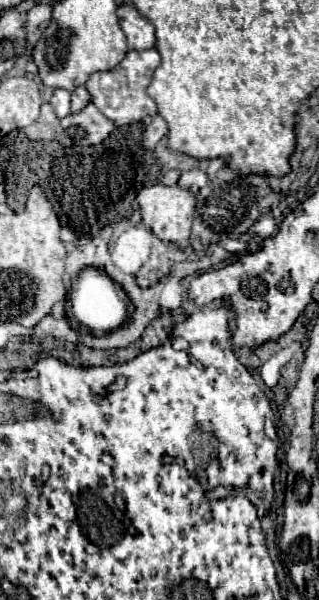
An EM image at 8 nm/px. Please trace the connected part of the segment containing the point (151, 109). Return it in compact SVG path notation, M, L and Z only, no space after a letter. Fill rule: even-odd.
M156 49L148 51L128 51L126 57L114 67L112 71L100 71L94 73L86 81L86 89L92 95L92 103L98 107L98 111L114 121L116 125L128 125L142 121L146 115L154 117L156 115L156 103L154 99L146 93L146 87L152 79L154 69L160 65L160 55Z

